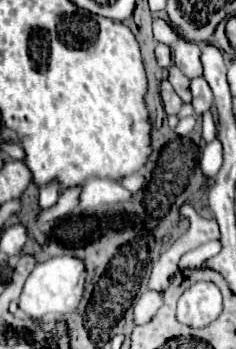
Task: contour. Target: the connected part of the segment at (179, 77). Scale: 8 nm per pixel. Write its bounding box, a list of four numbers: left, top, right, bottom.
[168,66,192,102]

